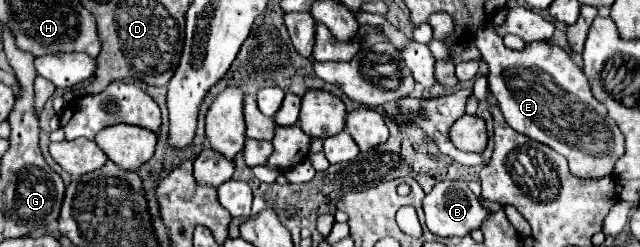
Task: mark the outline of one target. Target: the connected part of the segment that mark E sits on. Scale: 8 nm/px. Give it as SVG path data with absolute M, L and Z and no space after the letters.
M492 24L480 30L472 42L488 64L488 88L508 126L566 156L574 176L612 174L614 162L624 154L624 134L606 114L604 104L594 100L584 72L570 56L552 42L528 42L522 50L510 50L492 32Z

